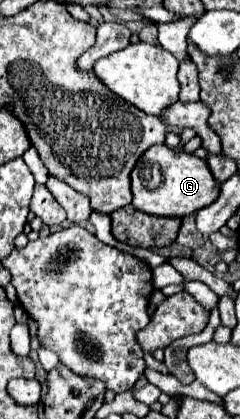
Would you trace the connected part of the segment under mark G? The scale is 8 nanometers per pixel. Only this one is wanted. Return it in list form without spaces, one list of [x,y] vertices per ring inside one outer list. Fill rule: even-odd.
[[[165,144],[151,146],[143,152],[131,172],[131,192],[133,206],[145,214],[153,216],[187,216],[203,206],[209,206],[219,196],[219,186],[211,178],[205,160],[183,150],[171,150]]]

